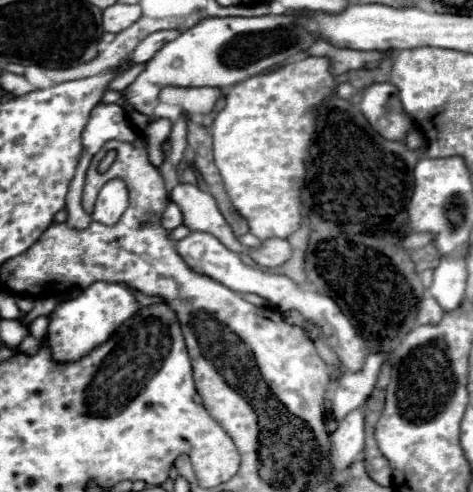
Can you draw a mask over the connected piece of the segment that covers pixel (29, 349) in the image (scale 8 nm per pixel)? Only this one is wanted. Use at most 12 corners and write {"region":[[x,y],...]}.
{"region":[[28,335],[20,344],[19,351],[34,355],[42,344]]}

